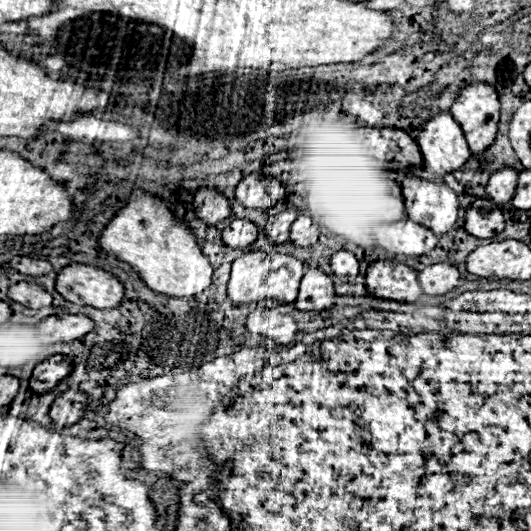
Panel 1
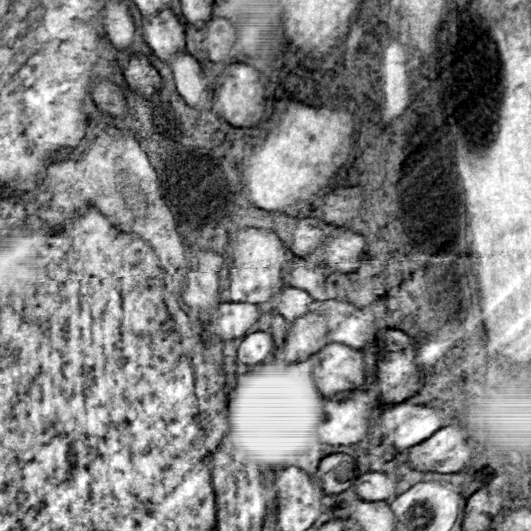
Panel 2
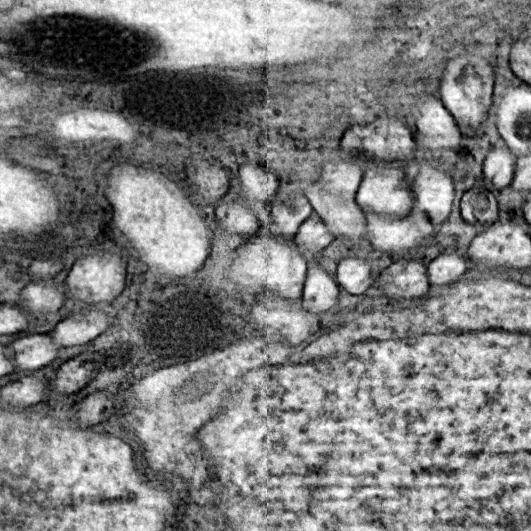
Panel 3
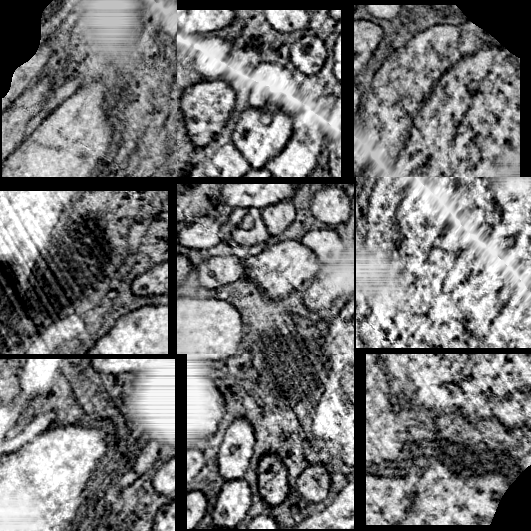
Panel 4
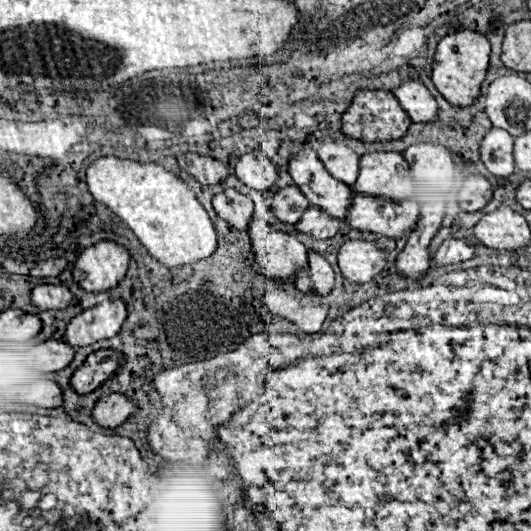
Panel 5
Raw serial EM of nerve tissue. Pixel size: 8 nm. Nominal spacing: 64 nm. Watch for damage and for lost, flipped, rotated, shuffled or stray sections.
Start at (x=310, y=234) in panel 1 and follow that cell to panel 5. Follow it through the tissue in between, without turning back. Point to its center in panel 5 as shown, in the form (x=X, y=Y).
(x=315, y=221)

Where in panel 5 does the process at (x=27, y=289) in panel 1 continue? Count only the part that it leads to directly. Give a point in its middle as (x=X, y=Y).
(x=50, y=297)

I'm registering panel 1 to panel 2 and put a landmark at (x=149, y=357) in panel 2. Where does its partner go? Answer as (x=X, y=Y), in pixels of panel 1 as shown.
(x=347, y=376)

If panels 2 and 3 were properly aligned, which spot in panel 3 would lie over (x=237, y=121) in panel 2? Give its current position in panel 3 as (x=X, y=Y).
(x=118, y=287)

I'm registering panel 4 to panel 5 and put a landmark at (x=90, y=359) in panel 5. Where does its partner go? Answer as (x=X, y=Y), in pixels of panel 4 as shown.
(x=261, y=466)

